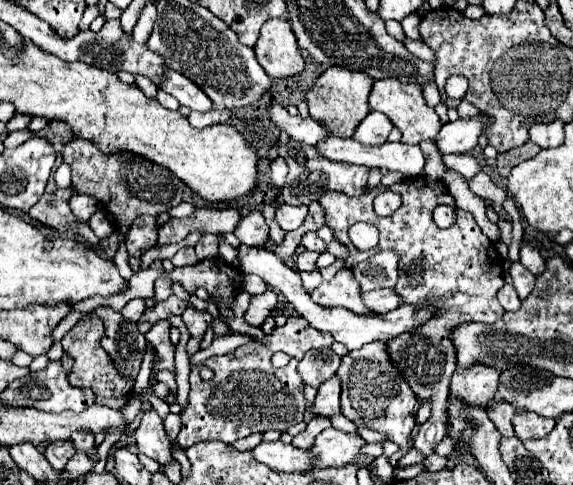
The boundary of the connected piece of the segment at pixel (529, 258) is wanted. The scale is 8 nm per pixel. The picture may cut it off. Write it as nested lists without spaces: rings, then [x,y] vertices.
[[[521,242],[521,264],[533,274],[539,276],[541,272],[545,272],[545,260],[543,256],[527,242]]]

